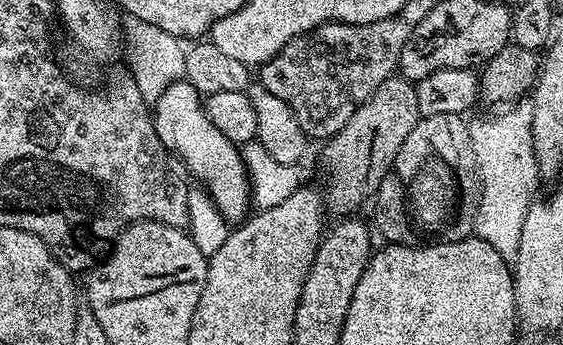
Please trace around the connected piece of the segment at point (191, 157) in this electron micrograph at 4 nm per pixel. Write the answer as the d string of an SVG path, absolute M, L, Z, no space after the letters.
M184 80L172 82L163 96L159 96L152 115L155 132L166 151L177 153L185 161L186 168L201 178L200 185L213 199L217 211L230 219L244 217L251 208L249 172L245 169L238 143L227 140L205 115L205 103L197 89Z

